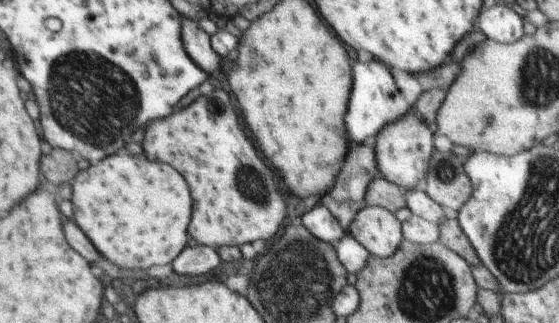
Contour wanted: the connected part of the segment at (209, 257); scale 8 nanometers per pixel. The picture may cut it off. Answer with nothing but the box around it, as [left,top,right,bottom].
[174,247,221,275]

